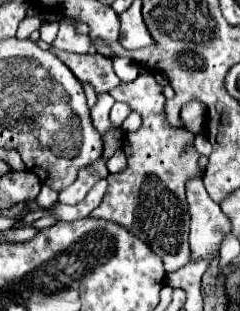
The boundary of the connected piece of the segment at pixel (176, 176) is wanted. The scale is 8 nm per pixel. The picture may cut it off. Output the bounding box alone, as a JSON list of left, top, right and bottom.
[91,75,201,273]

